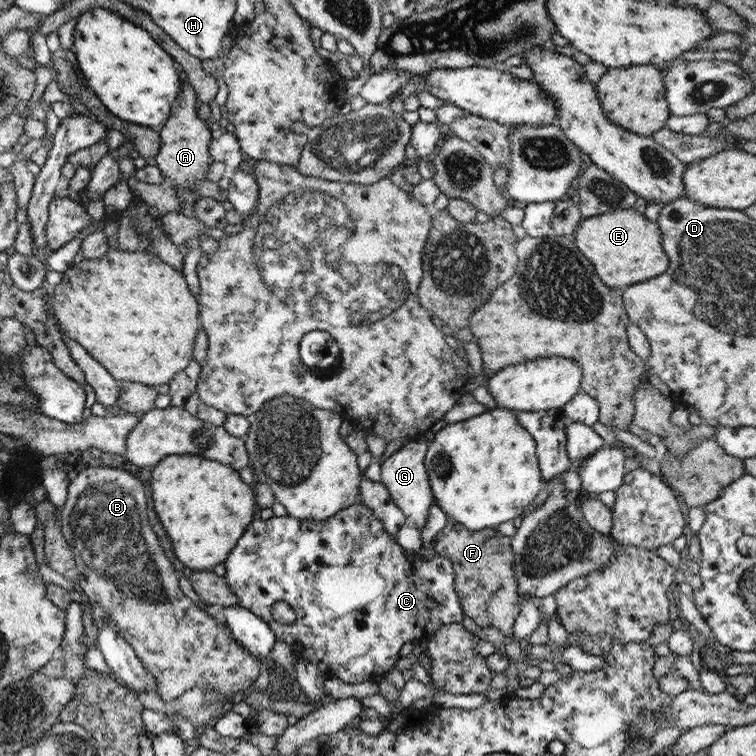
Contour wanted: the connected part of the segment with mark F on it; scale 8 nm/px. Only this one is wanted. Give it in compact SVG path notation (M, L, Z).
M450 517L446 522L445 527L433 538L432 548L435 555L451 561L453 587L462 611L479 628L493 626L506 639L510 639L513 634L513 621L518 615L518 594L512 570L514 555L510 538L489 528L466 530Z

